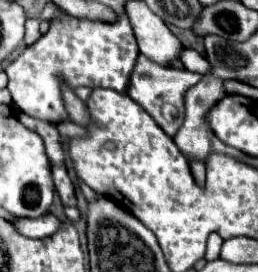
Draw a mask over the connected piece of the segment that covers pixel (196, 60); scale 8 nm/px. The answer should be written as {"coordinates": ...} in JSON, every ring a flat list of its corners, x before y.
{"coordinates":[[184,48,184,54,180,54,180,62,182,62,184,68,190,70,190,72,204,74,204,72,210,70,210,64,208,64,196,50,188,50,188,48]]}

